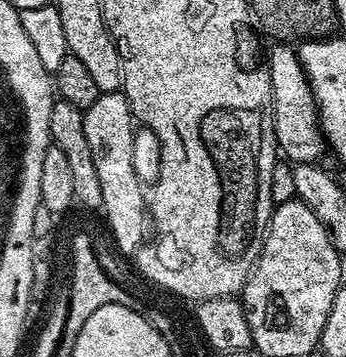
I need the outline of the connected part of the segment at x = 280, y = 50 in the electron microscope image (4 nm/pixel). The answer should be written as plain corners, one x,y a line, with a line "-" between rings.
280,43
275,46
272,58
266,64
272,80
272,112
276,123
276,144
279,152
284,153
292,163
316,163
321,159
320,152
325,152
324,133
320,130
320,114
316,108
316,100
304,68
300,66
300,58
295,48

